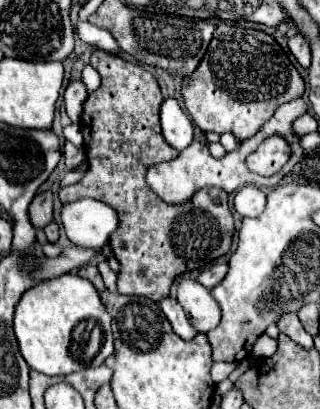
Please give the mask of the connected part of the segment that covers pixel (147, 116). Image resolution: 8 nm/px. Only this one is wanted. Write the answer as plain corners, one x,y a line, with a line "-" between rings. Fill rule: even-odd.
102,50
92,52
90,64
100,72
102,82
100,82
98,90
88,94
82,116
80,116
80,132
84,136
88,172
80,182
60,188
60,202
68,204
70,200
96,198
96,200
110,204
118,212
120,226
110,238
112,252
114,252
116,260
120,262
118,292
132,294
132,296
146,296
146,298
158,302
170,294
170,286
176,276
188,272
188,270
194,270
194,268
202,268
202,266
210,264
214,258
224,256
230,250
232,234
234,234
234,220
228,210
228,200
226,200
228,196
220,188
202,188
186,204
172,206
172,204
162,202
144,182
144,172
152,164
176,158
178,152
174,148
170,148
160,134
158,110
162,104
162,94
160,94
156,78
142,64
112,56

